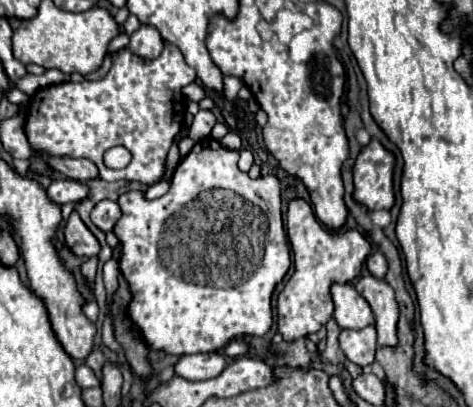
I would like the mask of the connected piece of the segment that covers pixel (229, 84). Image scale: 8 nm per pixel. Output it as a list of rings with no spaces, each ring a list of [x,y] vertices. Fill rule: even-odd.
[[[227,77],[227,79],[225,79],[225,97],[227,97],[227,99],[235,99],[237,93],[239,93],[239,89],[241,89],[243,85],[245,85],[245,83],[243,83],[243,79],[239,79],[239,77]]]

